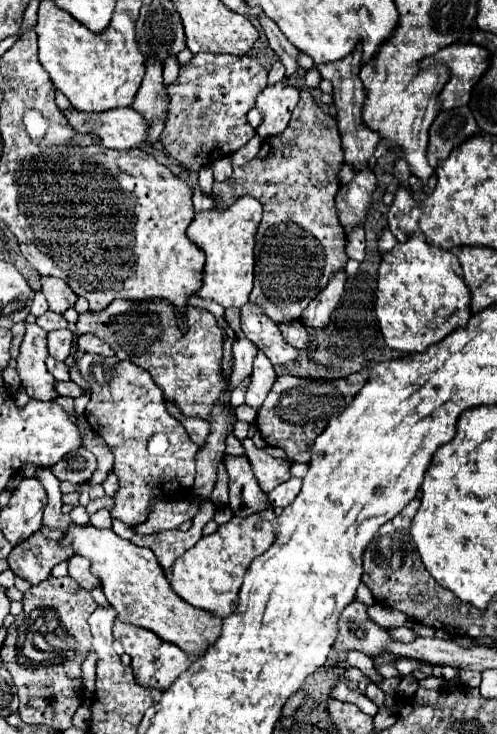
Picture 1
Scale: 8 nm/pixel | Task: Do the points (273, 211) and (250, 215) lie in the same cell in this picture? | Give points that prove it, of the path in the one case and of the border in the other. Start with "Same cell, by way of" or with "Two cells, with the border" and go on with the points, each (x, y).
Two cells, with the border (223, 212), (234, 204), (236, 200), (242, 198), (242, 196), (252, 196), (252, 198), (260, 202), (263, 208), (263, 216), (256, 232), (255, 243)

